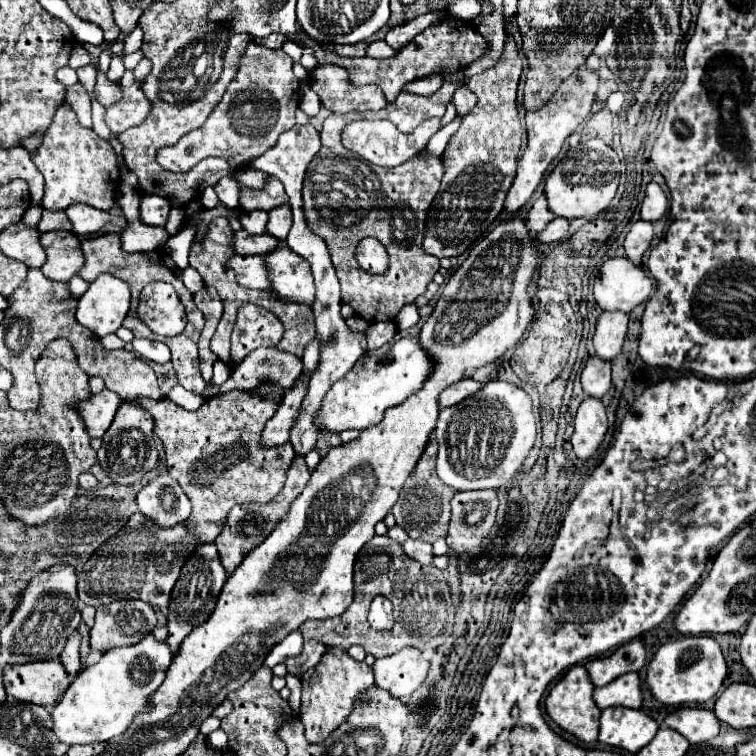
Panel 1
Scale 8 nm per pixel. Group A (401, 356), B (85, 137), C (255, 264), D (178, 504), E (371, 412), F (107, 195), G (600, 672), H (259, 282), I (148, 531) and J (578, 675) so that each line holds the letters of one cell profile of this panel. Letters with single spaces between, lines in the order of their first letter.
A E
B F
C H
D
G
I
J

